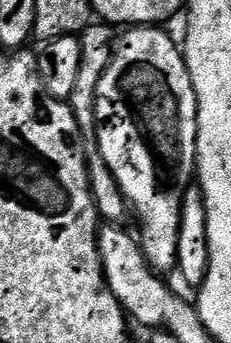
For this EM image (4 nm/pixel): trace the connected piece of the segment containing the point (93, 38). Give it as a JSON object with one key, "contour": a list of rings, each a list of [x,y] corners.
{"contour":[[[105,21],[91,22],[90,26],[82,31],[80,36],[80,73],[76,76],[76,85],[72,89],[72,97],[68,100],[70,108],[74,110],[76,121],[80,125],[90,188],[94,194],[94,204],[99,216],[110,225],[118,225],[123,222],[122,218],[125,217],[126,211],[128,215],[128,204],[126,198],[122,196],[122,190],[112,173],[112,169],[108,169],[104,157],[98,152],[98,122],[96,121],[94,106],[96,105],[96,85],[100,81],[104,69],[108,69],[110,57],[114,50],[116,42],[116,31],[115,35],[114,31],[115,28]]]}

